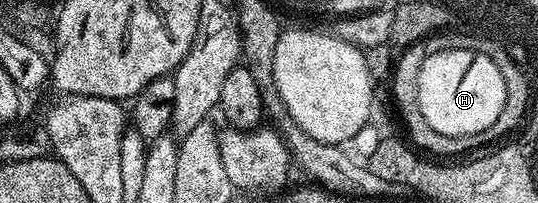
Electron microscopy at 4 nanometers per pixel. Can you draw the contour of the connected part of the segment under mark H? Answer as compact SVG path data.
M447 48L445 51L432 51L425 57L421 65L419 80L415 86L417 106L429 121L433 129L442 135L479 135L501 117L503 106L507 100L505 80L501 77L501 69L489 57L483 55L482 50L470 51L465 48Z

